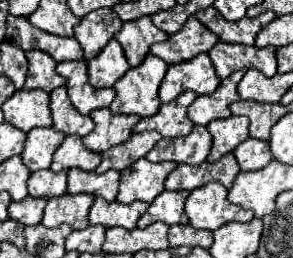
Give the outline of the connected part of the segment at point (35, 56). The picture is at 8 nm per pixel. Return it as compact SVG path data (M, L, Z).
M29 50L29 52L25 52L25 56L29 60L29 72L27 72L25 90L41 88L45 92L51 92L57 86L65 86L65 78L55 72L57 62L47 52Z

